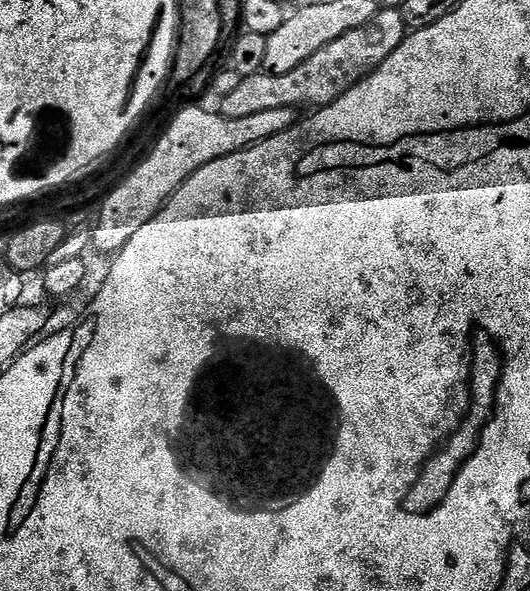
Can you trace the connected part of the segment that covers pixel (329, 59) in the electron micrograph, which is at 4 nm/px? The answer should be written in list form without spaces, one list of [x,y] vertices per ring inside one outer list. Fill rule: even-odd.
[[[381,7],[374,18],[370,18],[370,22],[334,38],[334,42],[322,46],[322,50],[317,50],[315,54],[310,54],[310,58],[306,58],[302,66],[286,74],[263,71],[253,76],[242,76],[236,89],[223,96],[220,115],[233,120],[259,114],[262,110],[278,110],[281,106],[297,110],[325,108],[327,104],[346,94],[346,90],[353,88],[359,80],[365,80],[371,72],[378,70],[378,66],[382,66],[382,62],[386,62],[386,58],[390,58],[390,54],[394,54],[398,46],[402,46],[409,31],[399,7]]]

